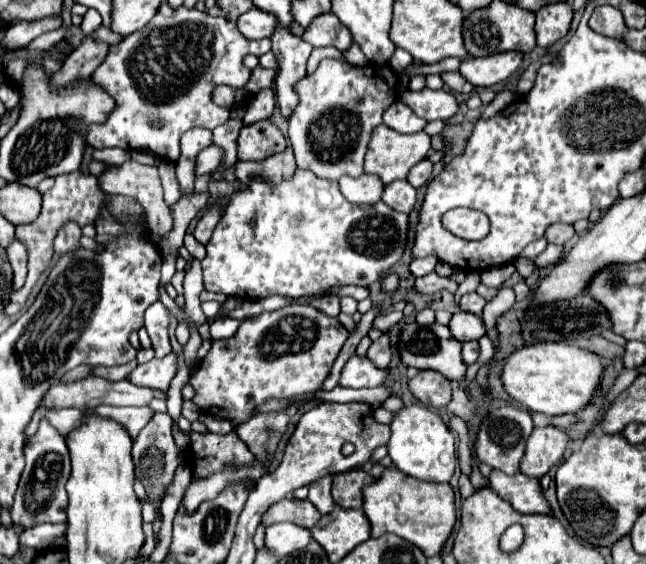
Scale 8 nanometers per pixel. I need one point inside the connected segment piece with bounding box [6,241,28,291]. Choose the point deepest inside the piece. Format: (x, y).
(17, 256)

